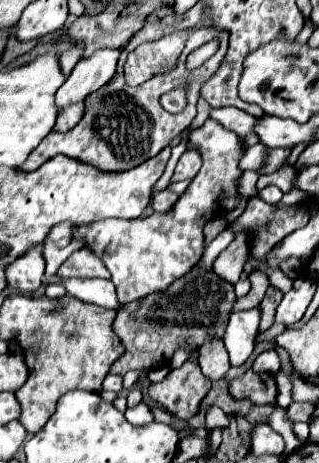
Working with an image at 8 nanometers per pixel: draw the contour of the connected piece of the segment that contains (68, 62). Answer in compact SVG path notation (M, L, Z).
M74 44L68 52L64 52L60 56L60 66L62 66L62 72L68 76L72 72L72 68L76 66L76 62L82 58L82 44Z

